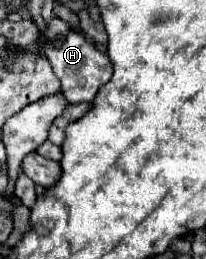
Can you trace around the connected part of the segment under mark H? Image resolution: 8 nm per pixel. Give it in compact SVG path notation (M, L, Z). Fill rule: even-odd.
M52 19L46 31L46 43L42 45L42 53L50 59L52 69L62 83L62 91L68 103L80 103L80 101L92 103L98 89L106 85L112 77L112 65L108 55L100 53L82 31L76 31L62 19Z

